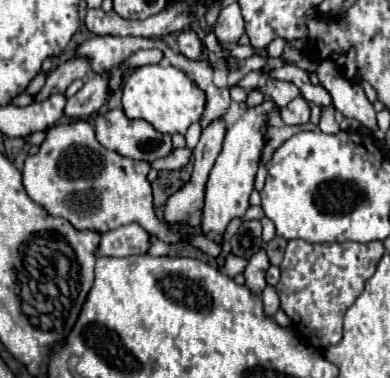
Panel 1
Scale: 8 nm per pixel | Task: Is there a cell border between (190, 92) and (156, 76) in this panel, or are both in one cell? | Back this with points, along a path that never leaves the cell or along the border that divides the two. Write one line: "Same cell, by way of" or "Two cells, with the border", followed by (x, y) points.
Same cell, by way of (163, 73)

